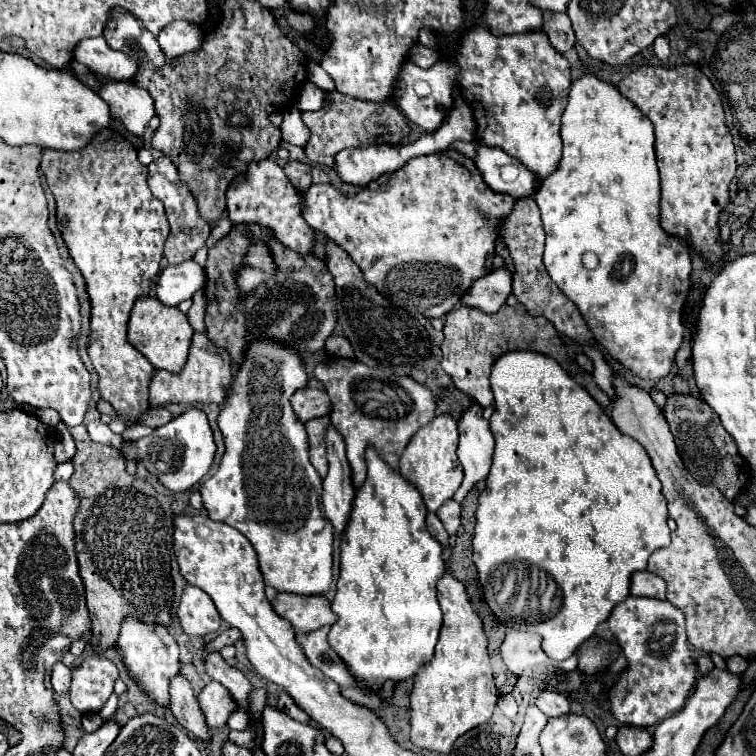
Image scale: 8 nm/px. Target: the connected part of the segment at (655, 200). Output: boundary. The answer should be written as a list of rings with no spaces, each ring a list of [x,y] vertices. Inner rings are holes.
[[[585,74],[571,84],[569,100],[567,100],[563,120],[561,120],[561,140],[563,140],[563,158],[559,162],[559,168],[555,170],[555,174],[551,174],[551,178],[543,180],[535,192],[535,202],[541,208],[541,218],[543,218],[543,226],[545,226],[545,234],[547,234],[545,254],[543,254],[545,268],[549,272],[551,280],[559,286],[559,290],[579,308],[589,330],[593,332],[593,338],[599,342],[599,346],[605,350],[605,354],[611,360],[619,362],[631,376],[641,378],[641,380],[659,382],[673,372],[675,354],[681,348],[681,344],[689,332],[689,328],[685,324],[685,304],[689,302],[689,296],[695,290],[695,286],[691,280],[691,256],[689,256],[687,248],[677,238],[663,232],[661,224],[659,224],[661,188],[659,188],[659,174],[657,174],[655,152],[653,152],[653,140],[655,140],[653,126],[651,126],[649,118],[643,116],[639,108],[635,108],[635,104],[631,104],[627,98],[619,96],[617,86],[601,82],[597,76]]]

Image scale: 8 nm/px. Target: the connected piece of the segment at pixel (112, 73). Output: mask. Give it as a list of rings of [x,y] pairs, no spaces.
[[[101,36],[81,40],[75,48],[75,60],[89,66],[95,76],[113,80],[129,80],[139,70],[135,60],[111,50]]]

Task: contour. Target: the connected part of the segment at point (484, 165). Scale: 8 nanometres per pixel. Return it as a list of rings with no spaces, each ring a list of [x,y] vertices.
[[[475,140],[475,166],[479,168],[487,186],[495,192],[513,196],[515,200],[535,192],[537,178],[515,158],[495,146]]]

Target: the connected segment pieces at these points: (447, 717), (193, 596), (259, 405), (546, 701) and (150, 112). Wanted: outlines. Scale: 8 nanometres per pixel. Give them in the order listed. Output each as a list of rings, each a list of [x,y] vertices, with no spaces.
[[[447,572],[437,582],[437,600],[443,610],[443,626],[433,660],[425,662],[415,676],[409,720],[413,744],[439,754],[449,754],[461,734],[475,726],[489,724],[499,692],[489,664],[487,636],[483,634],[481,618],[467,600],[465,586]]]
[[[187,584],[183,590],[177,616],[187,636],[201,636],[201,638],[211,638],[211,634],[219,630],[222,621],[211,598],[191,584]]]
[[[269,338],[255,340],[251,346],[247,346],[247,354],[243,354],[243,366],[237,368],[231,390],[217,418],[225,440],[225,454],[217,474],[211,476],[199,488],[199,492],[211,520],[237,528],[253,544],[259,556],[259,570],[267,586],[273,586],[277,592],[291,592],[299,596],[323,596],[331,584],[333,526],[321,508],[319,498],[323,494],[323,482],[309,460],[305,424],[301,424],[291,410],[291,394],[307,386],[307,382],[309,376],[303,356],[289,350],[289,346],[279,346],[279,342],[271,342]]]
[[[543,690],[541,694],[539,694],[539,698],[537,698],[537,702],[535,702],[549,718],[553,718],[553,716],[567,716],[569,712],[571,712],[571,704],[569,704],[569,700],[563,696],[563,694],[559,694],[559,692],[555,692],[555,690]]]
[[[115,82],[105,84],[99,94],[109,104],[111,116],[119,118],[131,134],[141,138],[145,126],[155,116],[153,98],[147,94],[147,90],[133,82]]]

